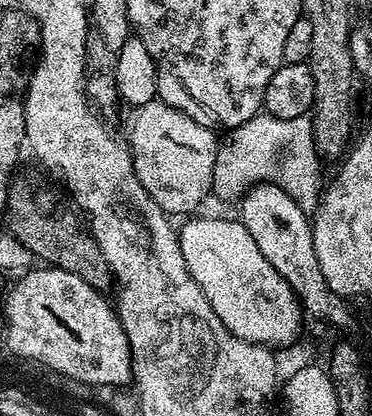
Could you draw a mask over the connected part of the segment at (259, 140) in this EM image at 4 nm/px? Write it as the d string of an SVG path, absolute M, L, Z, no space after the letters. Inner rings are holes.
M261 112L246 124L233 126L217 145L212 190L224 198L239 199L249 187L261 182L281 186L304 211L315 211L322 197L320 164L311 117L282 120Z

